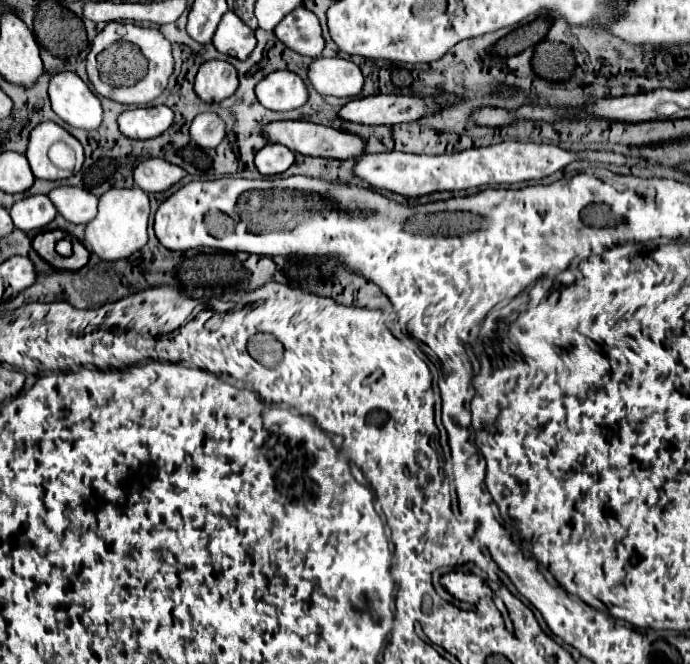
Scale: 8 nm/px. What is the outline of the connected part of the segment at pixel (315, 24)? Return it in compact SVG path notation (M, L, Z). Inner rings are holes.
M298 6L274 30L280 42L298 54L318 58L324 50L324 36L316 14Z

